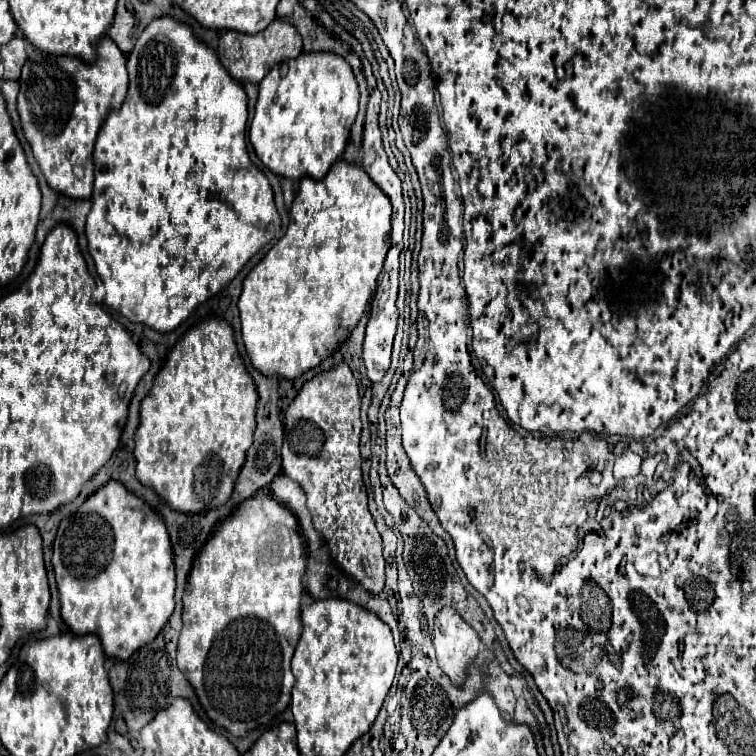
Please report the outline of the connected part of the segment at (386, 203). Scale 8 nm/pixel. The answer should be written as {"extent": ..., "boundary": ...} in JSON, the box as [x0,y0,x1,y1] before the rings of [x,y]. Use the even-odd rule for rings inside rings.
{"extent":[238,161,390,379],"boundary":[[[336,161],[324,179],[314,181],[312,177],[304,177],[300,181],[300,191],[290,209],[290,225],[288,225],[286,235],[266,253],[266,257],[244,279],[244,291],[238,301],[238,311],[240,311],[240,321],[242,321],[242,339],[244,339],[246,353],[252,361],[252,365],[264,375],[280,375],[286,379],[296,379],[304,371],[314,369],[322,359],[326,359],[342,341],[346,341],[350,337],[352,329],[364,315],[364,311],[368,307],[368,299],[372,297],[372,293],[376,289],[376,279],[382,271],[382,263],[388,253],[388,247],[390,247],[390,199],[388,199],[388,195],[384,195],[384,191],[376,183],[372,183],[372,179],[368,177],[368,173],[362,167],[346,163],[346,161]]]}

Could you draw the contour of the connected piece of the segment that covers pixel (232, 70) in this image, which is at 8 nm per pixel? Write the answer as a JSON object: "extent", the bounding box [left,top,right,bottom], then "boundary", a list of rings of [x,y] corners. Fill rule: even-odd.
{"extent":[218,17,302,85],"boundary":[[[276,17],[272,21],[272,25],[268,25],[264,31],[256,33],[256,35],[248,35],[248,33],[240,33],[240,31],[222,31],[220,35],[220,45],[218,45],[218,55],[220,55],[220,63],[224,65],[224,69],[238,81],[250,81],[254,85],[258,85],[266,73],[280,61],[298,57],[302,53],[302,37],[296,31],[296,27],[292,27],[292,23]]]}

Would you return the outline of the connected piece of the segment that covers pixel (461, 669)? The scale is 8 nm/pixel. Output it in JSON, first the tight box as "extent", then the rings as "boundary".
{"extent":[432,607,482,685],"boundary":[[[442,607],[434,617],[432,643],[440,669],[460,685],[466,677],[466,665],[478,655],[482,645],[478,633],[452,607]]]}

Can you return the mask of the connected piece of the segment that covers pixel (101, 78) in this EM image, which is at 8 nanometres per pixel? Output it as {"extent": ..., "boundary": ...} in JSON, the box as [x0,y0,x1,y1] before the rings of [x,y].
{"extent":[18,37,128,199],"boundary":[[[102,37],[98,43],[96,59],[92,63],[84,63],[76,57],[54,57],[42,51],[36,51],[22,67],[20,77],[20,95],[18,95],[18,113],[22,121],[24,135],[32,147],[32,153],[48,181],[48,185],[68,197],[88,199],[92,195],[94,185],[94,161],[92,151],[98,137],[98,131],[112,109],[118,109],[124,101],[128,90],[128,71],[126,57],[112,43],[112,39]]]}

